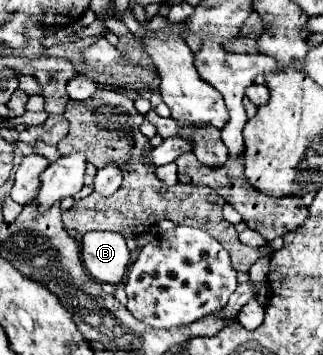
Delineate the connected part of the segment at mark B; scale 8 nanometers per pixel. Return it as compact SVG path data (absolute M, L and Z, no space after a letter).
M86 233L82 263L98 283L118 285L126 273L130 251L120 233Z

